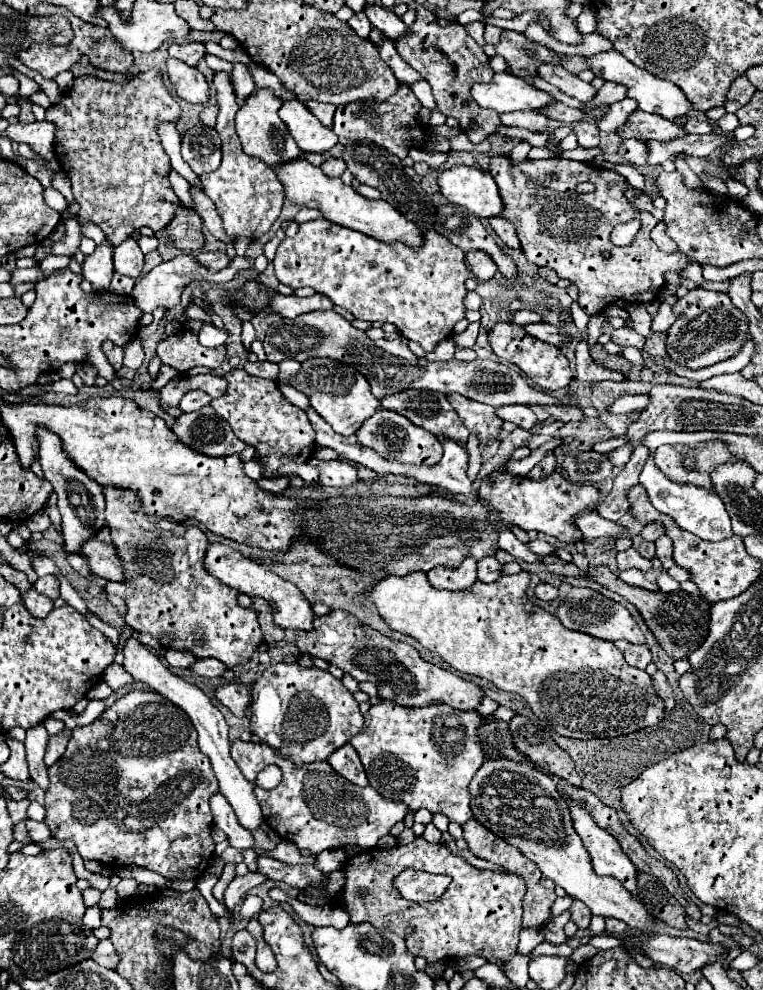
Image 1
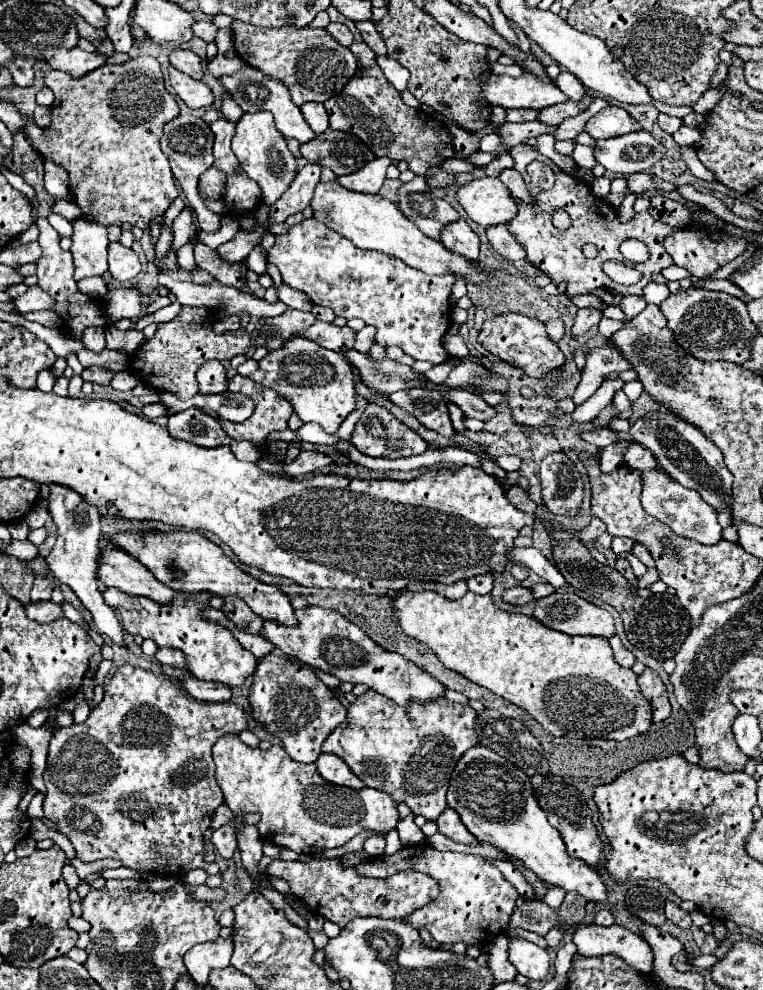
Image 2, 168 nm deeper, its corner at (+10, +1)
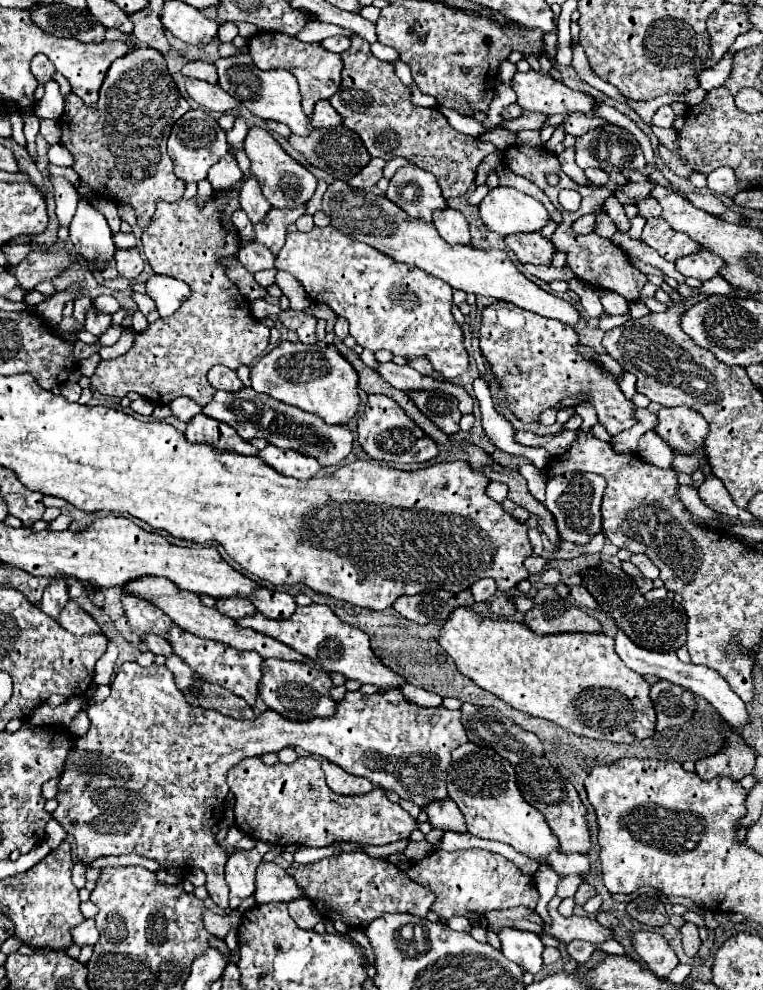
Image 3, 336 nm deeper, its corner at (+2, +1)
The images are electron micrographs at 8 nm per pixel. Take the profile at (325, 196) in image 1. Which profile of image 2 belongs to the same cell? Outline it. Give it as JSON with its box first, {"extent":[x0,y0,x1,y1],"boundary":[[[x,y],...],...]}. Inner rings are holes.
{"extent":[311,181,485,283],"boundary":[[[337,181],[317,183],[311,207],[313,207],[313,213],[315,213],[317,219],[321,219],[323,223],[327,223],[331,229],[335,229],[337,233],[341,233],[349,241],[353,241],[359,249],[373,249],[373,251],[387,253],[387,255],[397,257],[397,259],[405,261],[407,265],[417,267],[417,269],[421,269],[421,271],[425,271],[429,275],[455,273],[455,275],[467,277],[473,283],[485,279],[485,275],[479,273],[479,269],[475,267],[475,263],[469,265],[469,261],[465,261],[465,257],[453,255],[439,241],[429,239],[427,235],[423,235],[401,213],[401,209],[395,203],[391,203],[389,199],[385,199],[381,195],[365,195],[365,193],[347,191]]]}

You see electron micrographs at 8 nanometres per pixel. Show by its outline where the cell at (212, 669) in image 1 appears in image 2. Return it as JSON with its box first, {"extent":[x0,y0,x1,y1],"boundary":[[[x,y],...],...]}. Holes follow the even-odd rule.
{"extent":[155,649,185,669],"boundary":[[[159,649],[155,659],[163,665],[169,665],[175,669],[185,669],[185,655],[179,649]]]}

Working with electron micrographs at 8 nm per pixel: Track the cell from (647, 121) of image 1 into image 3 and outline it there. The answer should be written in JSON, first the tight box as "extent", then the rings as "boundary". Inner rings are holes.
{"extent":[563,113,605,135],"boundary":[[[569,113],[569,115],[565,115],[565,119],[563,119],[563,129],[565,129],[565,133],[569,133],[569,135],[583,135],[585,131],[589,131],[589,129],[593,129],[593,127],[601,127],[601,125],[605,125],[605,119],[601,119],[601,117],[597,117],[597,115],[581,115],[581,113]]]}

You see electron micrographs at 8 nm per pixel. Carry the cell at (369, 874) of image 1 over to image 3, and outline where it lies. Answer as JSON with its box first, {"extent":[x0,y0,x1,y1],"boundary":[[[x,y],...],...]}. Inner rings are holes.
{"extent":[405,849,539,919],"boundary":[[[465,849],[465,851],[433,851],[419,863],[411,863],[411,869],[405,871],[407,877],[419,885],[433,889],[435,903],[433,911],[443,919],[453,915],[465,915],[467,911],[485,915],[491,909],[509,909],[509,907],[527,907],[535,911],[539,901],[539,891],[535,887],[535,877],[525,875],[503,855],[485,851],[485,849]]]}

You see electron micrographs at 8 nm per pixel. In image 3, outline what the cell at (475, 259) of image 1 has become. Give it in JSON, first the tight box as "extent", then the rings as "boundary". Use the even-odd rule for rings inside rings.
{"extent":[433,209,469,245],"boundary":[[[437,209],[433,211],[433,225],[441,239],[445,239],[449,245],[469,245],[469,225],[465,217],[455,209]]]}

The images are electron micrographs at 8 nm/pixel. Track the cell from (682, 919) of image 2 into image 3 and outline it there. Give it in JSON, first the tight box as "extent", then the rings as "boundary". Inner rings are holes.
{"extent":[681,923,701,957],"boundary":[[[685,923],[681,927],[681,935],[683,935],[683,951],[685,951],[685,955],[687,957],[697,957],[699,955],[699,947],[701,947],[697,925]]]}

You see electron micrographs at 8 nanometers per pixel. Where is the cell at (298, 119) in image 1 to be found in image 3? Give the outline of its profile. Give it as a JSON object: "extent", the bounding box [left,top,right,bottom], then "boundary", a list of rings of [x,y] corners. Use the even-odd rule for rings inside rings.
{"extent":[215,55,311,135],"boundary":[[[249,55],[217,59],[215,67],[217,67],[217,75],[219,75],[219,87],[225,89],[237,101],[241,101],[253,115],[257,115],[261,119],[281,121],[297,135],[307,135],[311,131],[309,119],[305,117],[305,113],[301,109],[301,95],[299,95],[297,79],[293,79],[293,75],[289,71],[285,71],[285,69],[261,71],[259,67],[255,67],[255,63]]]}

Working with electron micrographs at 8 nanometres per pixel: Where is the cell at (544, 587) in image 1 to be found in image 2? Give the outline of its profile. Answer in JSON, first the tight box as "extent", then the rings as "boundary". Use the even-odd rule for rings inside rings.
{"extent":[503,585,533,605],"boundary":[[[517,585],[517,587],[511,587],[503,593],[503,599],[513,603],[513,605],[525,605],[525,603],[531,603],[533,601],[533,591],[529,587],[523,587],[523,585]]]}

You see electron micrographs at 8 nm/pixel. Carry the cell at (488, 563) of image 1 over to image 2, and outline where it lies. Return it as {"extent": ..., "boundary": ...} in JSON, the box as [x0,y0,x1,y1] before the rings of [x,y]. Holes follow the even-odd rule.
{"extent":[467,573,493,595],"boundary":[[[487,573],[487,575],[475,575],[473,579],[467,581],[467,585],[469,585],[469,589],[471,589],[473,593],[481,593],[481,595],[485,595],[485,593],[491,591],[493,575],[491,575],[491,573]]]}

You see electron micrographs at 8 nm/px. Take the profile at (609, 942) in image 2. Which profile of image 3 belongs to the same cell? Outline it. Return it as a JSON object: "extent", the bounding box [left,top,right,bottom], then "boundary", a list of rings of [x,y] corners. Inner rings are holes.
{"extent":[543,897,613,945],"boundary":[[[553,897],[549,901],[547,909],[549,909],[551,923],[543,923],[543,935],[549,935],[549,937],[553,937],[553,939],[557,939],[557,941],[561,941],[565,945],[575,941],[575,939],[589,941],[589,943],[603,943],[613,935],[611,929],[601,927],[591,917],[577,917],[577,915],[563,917],[557,911],[559,903],[561,903],[559,897]]]}

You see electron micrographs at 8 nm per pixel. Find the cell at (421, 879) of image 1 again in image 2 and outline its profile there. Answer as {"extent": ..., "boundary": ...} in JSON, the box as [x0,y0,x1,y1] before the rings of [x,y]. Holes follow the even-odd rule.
{"extent":[267,859,439,927],"boundary":[[[273,859],[267,865],[267,873],[285,879],[291,893],[303,899],[309,911],[331,919],[339,927],[345,927],[355,917],[403,919],[439,895],[437,881],[425,873],[401,871],[385,879],[371,879],[357,875],[355,867],[343,867],[339,859],[313,859],[311,863]]]}

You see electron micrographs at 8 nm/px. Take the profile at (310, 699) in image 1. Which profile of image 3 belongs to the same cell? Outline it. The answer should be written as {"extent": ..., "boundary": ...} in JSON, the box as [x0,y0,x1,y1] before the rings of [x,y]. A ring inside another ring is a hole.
{"extent":[259,659,335,721],"boundary":[[[265,659],[261,671],[263,675],[259,681],[259,695],[269,709],[295,721],[333,715],[335,701],[329,695],[333,683],[329,673],[323,667],[317,667],[317,663],[289,663],[279,659]]]}

